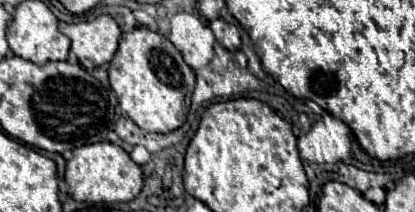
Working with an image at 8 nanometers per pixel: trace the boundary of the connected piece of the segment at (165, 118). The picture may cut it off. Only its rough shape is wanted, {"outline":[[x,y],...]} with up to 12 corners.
{"outline":[[165,35],[119,39],[109,81],[143,131],[171,133],[195,73]]}

